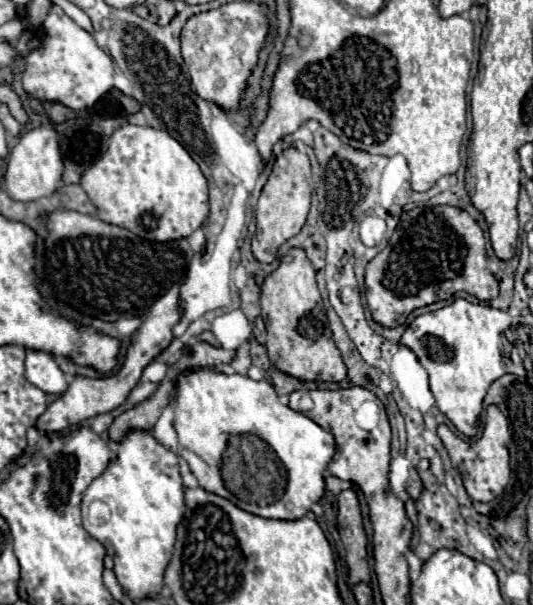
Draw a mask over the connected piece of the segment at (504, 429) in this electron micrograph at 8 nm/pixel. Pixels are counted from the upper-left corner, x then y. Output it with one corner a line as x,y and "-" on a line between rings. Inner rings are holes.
493,404
487,408
487,424
485,424
483,436
475,444
461,440
445,424
441,424
437,428
437,432
439,432
439,438
443,440
449,456
451,456
453,468
457,468
461,472
461,476
463,476
463,484
465,484
467,494
473,500
479,500
479,502
491,502
491,500
495,500
503,492
503,488
507,486
507,482
511,478
509,450
507,450
511,434
509,434
507,418
501,414
501,410
497,406
493,406

